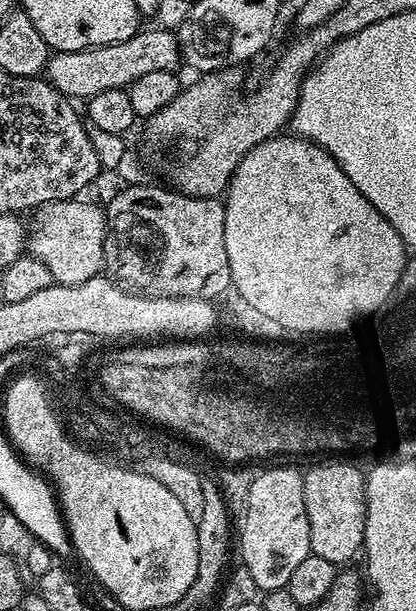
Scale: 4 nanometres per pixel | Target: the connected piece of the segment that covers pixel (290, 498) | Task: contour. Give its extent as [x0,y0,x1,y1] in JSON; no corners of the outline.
[237,466,312,592]

